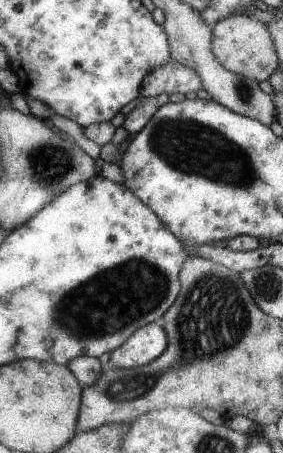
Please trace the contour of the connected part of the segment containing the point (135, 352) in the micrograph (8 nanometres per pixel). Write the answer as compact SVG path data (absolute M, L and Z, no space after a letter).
M159 323L147 324L110 353L110 366L135 369L147 365L167 351L168 345L168 330Z

